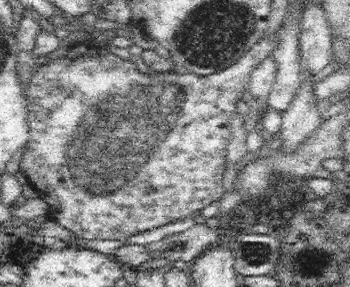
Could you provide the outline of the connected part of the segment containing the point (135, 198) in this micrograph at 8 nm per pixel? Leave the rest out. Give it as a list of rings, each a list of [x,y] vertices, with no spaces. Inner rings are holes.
[[[281,30],[277,32],[275,37],[271,37],[270,39],[265,39],[265,37],[261,37],[259,40],[257,40],[257,42],[255,42],[253,48],[249,48],[249,50],[247,50],[247,52],[245,52],[245,54],[243,54],[243,56],[241,56],[241,58],[239,58],[239,60],[237,60],[235,64],[227,66],[227,68],[224,68],[223,70],[221,70],[221,72],[215,72],[215,73],[211,72],[207,75],[198,75],[197,73],[193,72],[175,73],[173,71],[167,71],[167,72],[155,71],[155,73],[153,74],[141,73],[140,71],[137,70],[137,66],[135,65],[134,61],[121,59],[121,57],[112,54],[110,51],[107,51],[106,49],[103,49],[103,47],[100,47],[95,40],[87,40],[87,39],[84,39],[84,41],[81,41],[80,43],[75,43],[71,47],[68,47],[67,53],[61,60],[50,61],[46,65],[40,65],[39,71],[32,72],[32,77],[30,78],[30,82],[28,85],[27,122],[29,127],[29,140],[25,144],[26,149],[24,151],[24,155],[22,156],[22,161],[20,162],[20,170],[26,174],[28,184],[31,184],[37,190],[39,196],[41,196],[42,199],[48,204],[49,211],[47,212],[47,216],[53,218],[53,220],[55,220],[58,224],[61,224],[61,226],[67,229],[67,231],[73,233],[73,235],[77,235],[77,237],[79,238],[85,238],[85,240],[95,240],[96,238],[98,238],[105,241],[108,241],[109,239],[125,241],[128,237],[131,237],[133,235],[153,230],[154,228],[159,228],[166,224],[175,222],[176,220],[181,218],[194,216],[193,214],[196,210],[200,211],[206,206],[209,206],[209,204],[211,204],[212,202],[215,202],[215,200],[219,200],[224,193],[222,182],[223,182],[223,172],[226,168],[225,156],[227,156],[227,147],[229,146],[231,138],[230,120],[237,114],[236,109],[237,101],[243,100],[244,92],[249,86],[251,73],[255,70],[255,67],[264,58],[267,58],[267,56],[272,54],[273,49],[277,46],[278,34],[280,32]]]

